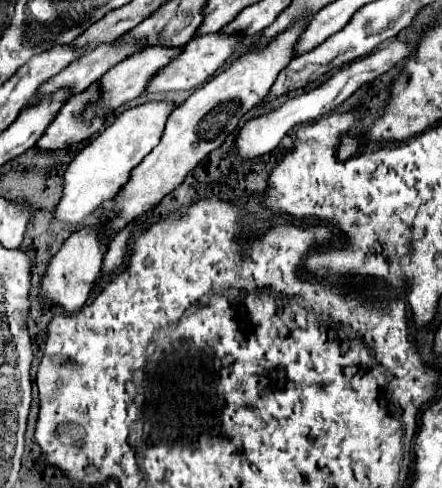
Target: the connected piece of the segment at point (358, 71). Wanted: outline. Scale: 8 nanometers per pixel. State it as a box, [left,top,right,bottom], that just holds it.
[235,41,411,159]

